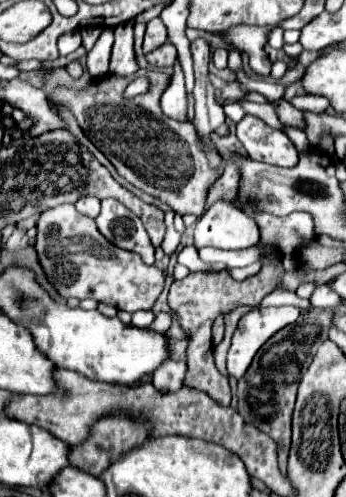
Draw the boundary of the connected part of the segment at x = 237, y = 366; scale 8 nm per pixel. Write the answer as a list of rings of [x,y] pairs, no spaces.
[[[295,306],[279,308],[257,308],[247,312],[233,334],[231,348],[227,352],[227,372],[233,378],[241,378],[257,350],[281,328],[293,324],[299,318],[301,310]]]

